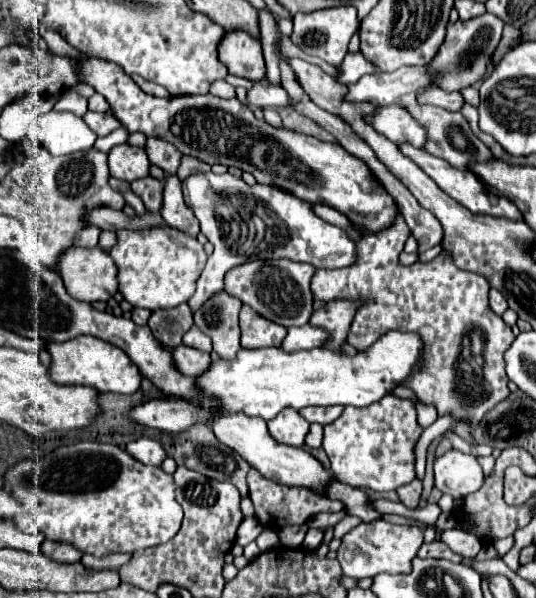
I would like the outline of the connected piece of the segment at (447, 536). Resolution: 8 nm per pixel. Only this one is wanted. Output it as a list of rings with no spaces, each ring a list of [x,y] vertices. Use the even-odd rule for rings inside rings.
[[[458,529],[444,531],[441,540],[452,551],[464,558],[475,557],[479,552],[479,543],[481,543],[476,536]]]

